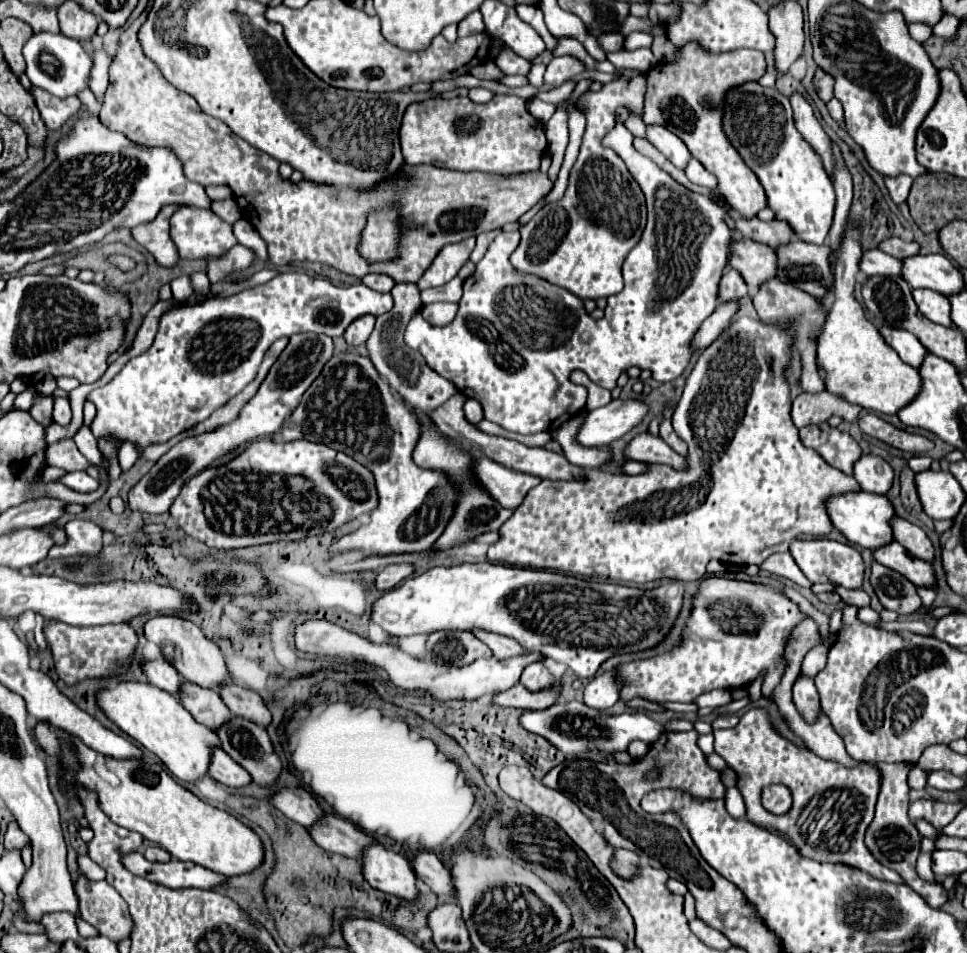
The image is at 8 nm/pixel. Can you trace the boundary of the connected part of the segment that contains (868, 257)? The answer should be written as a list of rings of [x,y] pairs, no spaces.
[[[870,248],[862,252],[860,270],[868,276],[900,276],[900,260],[878,248]]]

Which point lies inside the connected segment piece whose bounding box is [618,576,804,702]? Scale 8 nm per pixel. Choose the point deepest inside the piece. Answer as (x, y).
(737, 629)

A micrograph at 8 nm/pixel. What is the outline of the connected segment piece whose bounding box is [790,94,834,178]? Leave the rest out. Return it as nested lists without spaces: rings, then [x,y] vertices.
[[[794,94],[790,98],[790,102],[792,102],[792,108],[794,108],[794,122],[796,122],[798,132],[816,150],[816,154],[820,154],[822,164],[824,164],[824,170],[832,178],[834,160],[832,160],[832,144],[830,144],[830,138],[826,136],[826,132],[818,124],[818,120],[816,120],[816,116],[812,112],[812,106],[800,94]]]

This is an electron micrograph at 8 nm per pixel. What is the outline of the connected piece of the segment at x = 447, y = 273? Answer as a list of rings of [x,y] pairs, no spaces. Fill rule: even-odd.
[[[462,240],[460,244],[444,246],[440,254],[434,258],[432,266],[420,278],[418,288],[424,290],[430,286],[444,286],[446,282],[450,282],[468,260],[472,248],[474,248],[474,240]]]

